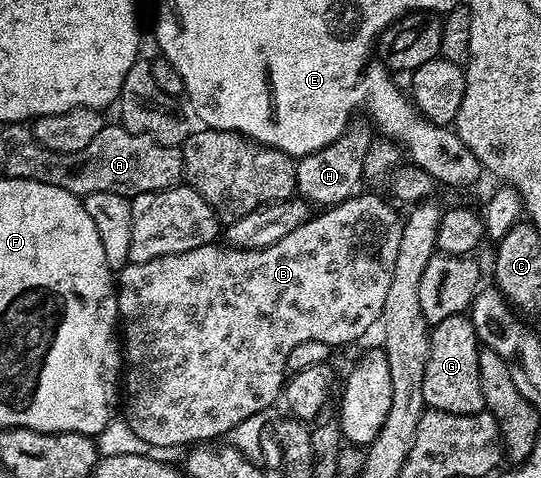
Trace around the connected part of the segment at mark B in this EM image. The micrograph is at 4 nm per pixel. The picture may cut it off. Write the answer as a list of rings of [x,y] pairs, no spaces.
[[[362,193],[349,197],[346,201],[341,201],[333,207],[326,207],[321,210],[319,215],[311,216],[309,221],[304,222],[300,227],[296,227],[296,231],[292,231],[288,235],[284,235],[284,239],[280,239],[280,243],[272,243],[272,247],[267,249],[231,249],[222,243],[213,245],[205,245],[204,247],[196,247],[192,251],[184,251],[176,255],[168,255],[160,259],[152,259],[148,263],[128,263],[116,277],[116,288],[118,291],[118,319],[120,322],[120,341],[124,346],[124,409],[126,405],[126,413],[124,419],[128,423],[128,427],[132,427],[132,431],[136,431],[136,435],[140,435],[140,439],[152,443],[156,447],[194,447],[199,443],[210,443],[215,439],[225,438],[236,427],[236,423],[244,423],[244,419],[248,419],[248,415],[256,415],[257,413],[266,413],[269,405],[274,400],[279,400],[280,394],[283,392],[288,376],[286,372],[286,360],[292,351],[292,347],[297,347],[299,343],[308,343],[309,341],[319,341],[320,343],[328,343],[332,347],[338,345],[350,345],[353,341],[358,341],[370,328],[377,326],[382,320],[382,312],[384,311],[384,299],[388,296],[388,287],[392,283],[392,271],[396,267],[396,251],[400,251],[400,235],[402,234],[403,218],[398,217],[398,213],[385,201],[376,194]]]

